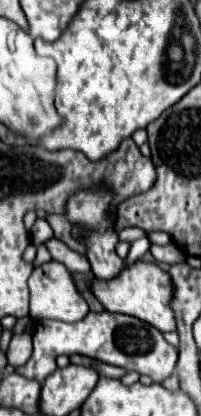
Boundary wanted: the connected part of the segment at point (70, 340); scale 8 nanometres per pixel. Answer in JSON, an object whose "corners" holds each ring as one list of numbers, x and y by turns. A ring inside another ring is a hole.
{"corners":[[89,312,81,322,75,324,67,324,61,320,39,320,35,322,35,332,33,332,33,354,27,360,27,364,23,364,21,368,17,368,17,372,25,378,43,382,49,374,53,374,53,356,59,354,83,354,125,370,135,370,143,376,153,378,153,382,161,384,165,378,169,378,175,372,175,364,177,364,177,350,163,338,163,334,153,328,151,324,137,320,135,316,127,316,127,314,111,314,111,312]]}

